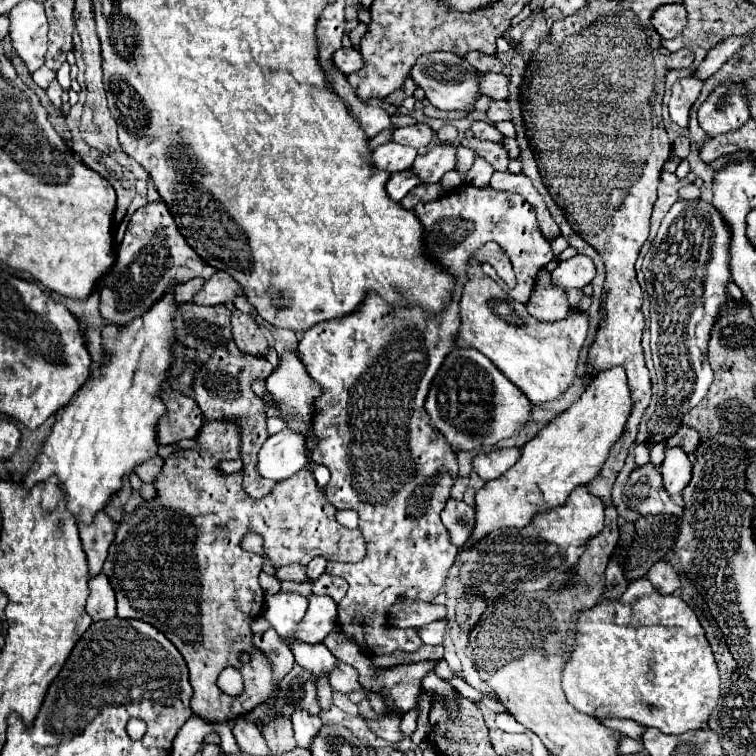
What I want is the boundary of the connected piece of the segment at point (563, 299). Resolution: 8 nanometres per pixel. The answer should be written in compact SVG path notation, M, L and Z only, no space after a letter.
M535 286L529 302L527 302L529 312L543 322L555 322L561 320L569 314L571 306L567 300L567 290L565 288L541 288Z

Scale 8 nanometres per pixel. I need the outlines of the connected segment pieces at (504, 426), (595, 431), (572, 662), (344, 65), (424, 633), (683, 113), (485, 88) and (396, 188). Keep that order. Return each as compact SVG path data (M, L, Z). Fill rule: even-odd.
M455 348L433 378L425 410L453 450L487 450L531 422L531 402L477 348Z
M623 366L597 372L581 398L531 438L521 448L521 458L503 476L487 482L477 492L477 522L465 546L475 544L499 528L523 528L537 512L563 506L573 488L589 484L601 472L613 444L623 436L623 428L631 416L631 404L633 400Z
M641 578L637 582L631 582L631 586L625 590L623 600L603 600L599 602L593 610L587 610L585 614L579 616L577 620L577 636L575 636L575 648L565 664L563 670L563 690L567 696L567 702L571 706L575 706L579 712L583 714L591 714L597 720L605 720L605 718L629 718L635 720L643 726L655 726L665 734L683 734L687 730L699 730L707 724L707 718L711 714L711 710L717 706L721 690L719 690L719 674L717 674L717 664L711 652L711 646L705 638L705 630L701 628L695 612L679 598L679 596L663 596L659 594L653 584L647 578Z
M341 48L333 54L333 60L335 60L337 68L343 70L345 74L353 74L355 70L359 70L363 66L363 56L359 56L357 48Z
M439 620L439 622L431 622L431 624L423 626L419 630L419 636L421 636L423 644L437 646L437 644L443 644L445 632L447 632L447 620Z
M695 76L681 78L673 84L671 100L669 100L669 114L675 124L683 128L688 127L689 110L701 92L701 86L703 86L703 80Z
M481 74L481 92L493 100L509 98L509 76L505 74Z
M413 170L395 172L395 174L391 176L391 180L387 182L387 194L389 194L393 200L401 202L403 196L405 196L409 190L413 190L415 186L419 186L419 184L421 184L421 180L415 176Z

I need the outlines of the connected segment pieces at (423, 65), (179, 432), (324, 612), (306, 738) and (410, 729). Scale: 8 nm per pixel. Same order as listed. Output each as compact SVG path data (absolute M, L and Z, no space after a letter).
M431 52L431 54L423 54L413 70L411 70L413 80L417 82L417 86L421 86L425 90L425 96L431 104L435 104L435 108L439 110L463 110L463 112L471 112L475 102L481 98L479 92L479 70L473 68L465 58L451 54L451 52Z
M163 392L161 398L167 406L167 412L157 426L159 444L175 444L183 438L193 438L201 416L195 400L179 392Z
M311 594L307 600L309 608L305 618L299 622L295 636L303 642L319 644L335 628L337 604L329 596L315 596L315 594Z
M295 710L291 720L293 720L297 746L303 748L303 750L309 750L311 748L311 740L315 738L315 732L319 732L319 728L323 726L321 718L319 716L311 716L311 714L303 712L303 710Z
M413 708L413 710L409 710L409 712L403 714L401 730L403 730L407 736L411 736L411 734L415 732L415 728L417 728L417 718L419 718L419 710L417 710L417 708Z

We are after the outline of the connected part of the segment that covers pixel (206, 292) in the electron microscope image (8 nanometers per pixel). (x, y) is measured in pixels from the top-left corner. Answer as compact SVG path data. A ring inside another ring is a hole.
M217 270L203 286L203 290L193 298L195 304L199 306L215 306L215 304L225 304L227 300L235 300L237 296L245 296L243 288L223 270Z

